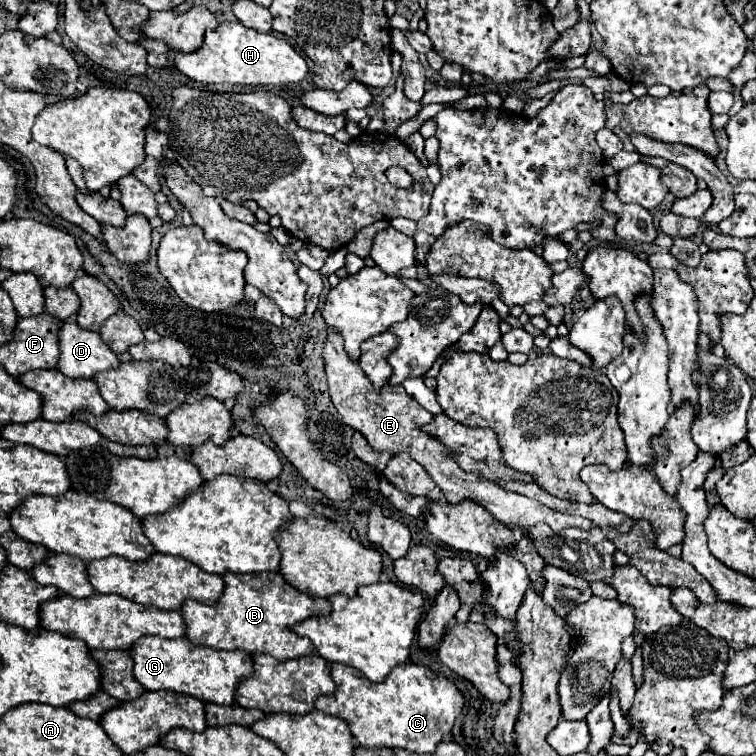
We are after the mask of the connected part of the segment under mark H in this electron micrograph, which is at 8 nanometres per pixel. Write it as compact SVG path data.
M222 22L216 30L206 30L202 46L190 54L176 54L174 66L178 68L180 74L202 84L228 82L228 84L244 84L244 86L286 86L286 84L298 84L308 74L306 60L292 48L288 40L274 34L260 34L256 30L242 26L240 22Z

